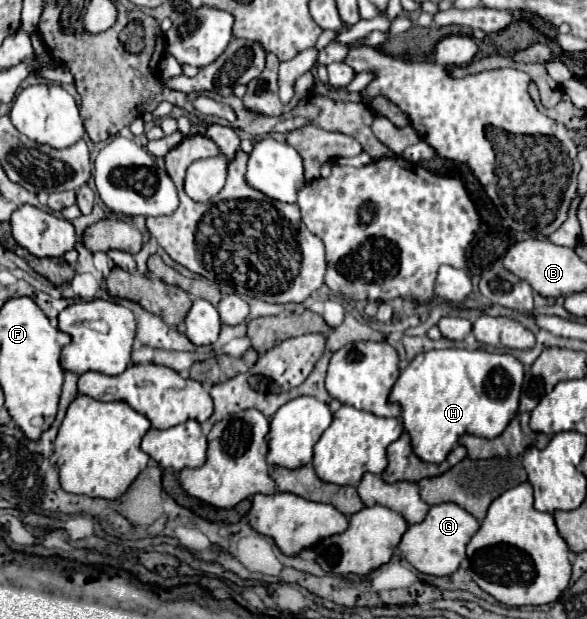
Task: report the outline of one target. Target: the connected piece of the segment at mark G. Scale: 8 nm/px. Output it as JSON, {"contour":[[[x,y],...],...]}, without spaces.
{"contour":[[[448,502],[432,506],[424,522],[408,526],[406,534],[402,536],[398,550],[402,556],[422,574],[434,574],[434,576],[450,576],[458,570],[460,562],[466,558],[466,544],[480,530],[478,520],[468,514],[464,508]]]}

